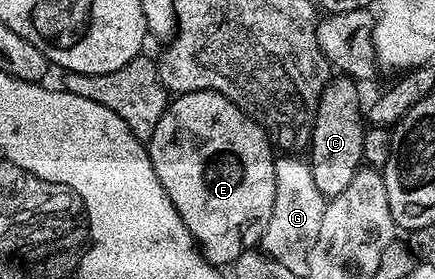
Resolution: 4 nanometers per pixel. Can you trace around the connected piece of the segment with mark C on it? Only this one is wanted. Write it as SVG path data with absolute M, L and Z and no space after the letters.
M332 78L321 93L321 101L315 114L309 144L309 162L313 181L317 181L317 189L324 197L341 193L341 189L345 189L345 185L349 185L352 177L361 170L363 163L365 115L364 112L363 115L359 112L359 91L355 87L358 86L354 79Z

